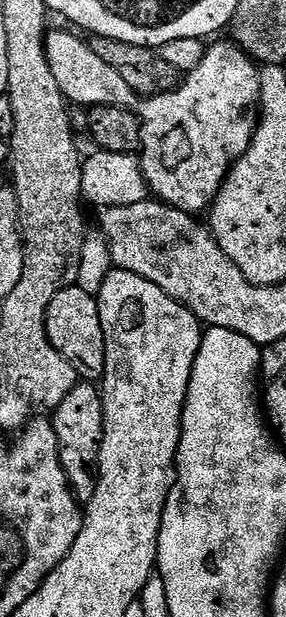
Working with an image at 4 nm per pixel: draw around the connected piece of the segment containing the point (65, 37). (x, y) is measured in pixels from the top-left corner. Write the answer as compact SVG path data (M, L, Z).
M49 31L44 37L44 49L46 50L46 58L50 64L50 74L54 74L54 82L58 82L58 86L62 90L64 99L69 102L85 100L85 105L88 106L113 104L116 108L133 109L136 113L136 117L140 119L141 149L138 153L140 169L144 171L144 180L148 183L151 195L156 198L172 198L168 196L192 196L192 205L190 205L191 211L196 214L200 214L200 211L203 213L205 209L216 201L216 195L218 195L220 188L224 185L224 180L228 176L228 171L232 169L232 165L235 164L236 161L242 158L242 154L246 154L246 150L252 141L252 136L256 133L256 125L258 123L257 105L259 105L262 100L262 97L260 97L261 69L258 67L256 61L251 60L251 58L249 58L249 56L234 43L225 42L225 44L216 44L213 48L211 45L211 47L205 51L202 62L198 67L194 71L187 73L187 75L177 83L175 88L172 88L168 92L159 92L157 96L145 96L141 99L141 97L137 96L135 92L130 90L130 86L126 86L125 80L120 77L113 68L106 66L106 62L102 62L102 58L98 58L98 54L94 54L91 43L89 43L87 39L79 40L79 38L75 36L77 33L75 31L72 32Z

